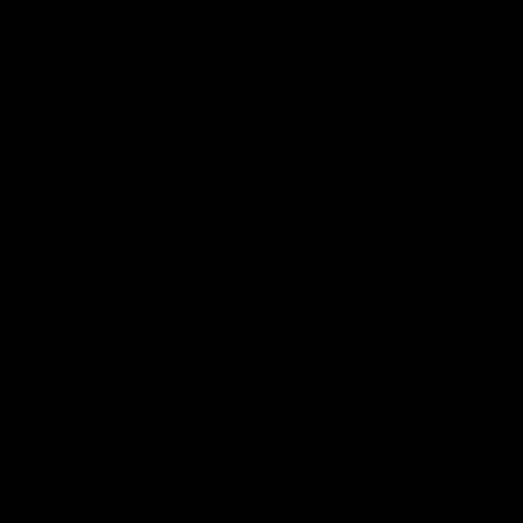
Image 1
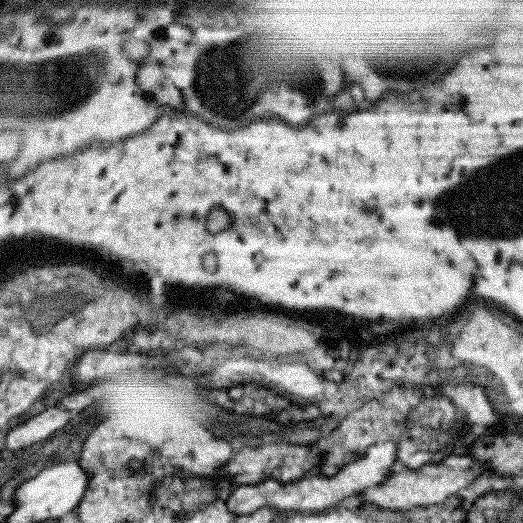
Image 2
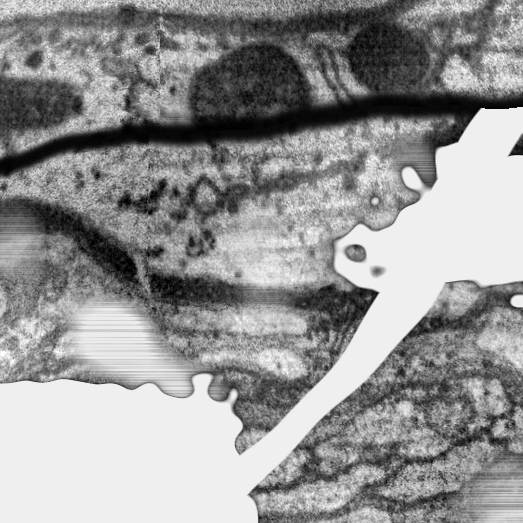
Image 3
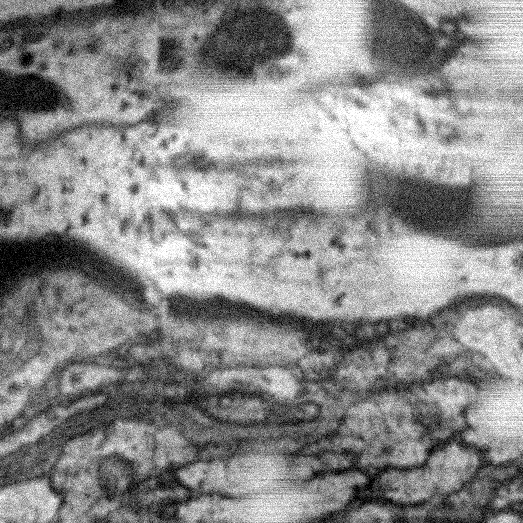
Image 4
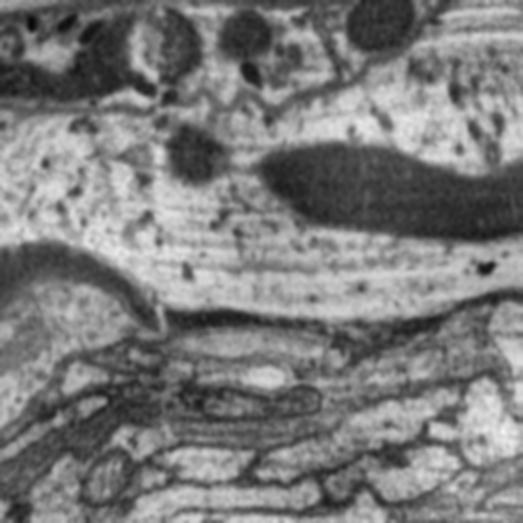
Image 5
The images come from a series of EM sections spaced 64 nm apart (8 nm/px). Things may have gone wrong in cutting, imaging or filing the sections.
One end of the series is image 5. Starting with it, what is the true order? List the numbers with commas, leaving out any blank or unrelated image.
5, 4, 3, 2

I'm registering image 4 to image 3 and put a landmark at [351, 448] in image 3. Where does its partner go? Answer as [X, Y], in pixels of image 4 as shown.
[348, 450]

